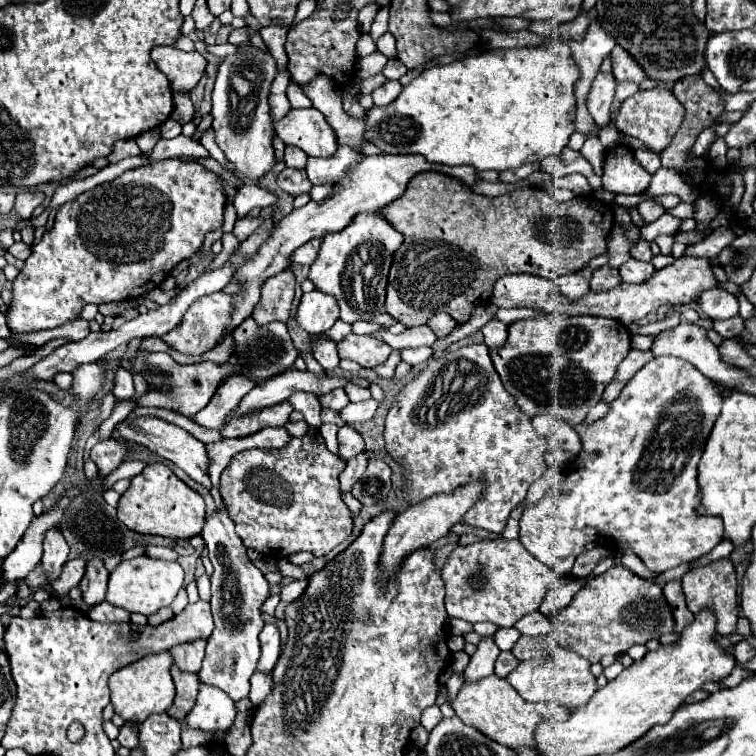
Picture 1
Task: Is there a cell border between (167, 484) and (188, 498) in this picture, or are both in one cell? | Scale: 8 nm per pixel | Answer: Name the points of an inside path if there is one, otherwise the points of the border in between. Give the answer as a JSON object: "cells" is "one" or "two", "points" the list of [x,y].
{"cells":"one","points":[[176,494]]}

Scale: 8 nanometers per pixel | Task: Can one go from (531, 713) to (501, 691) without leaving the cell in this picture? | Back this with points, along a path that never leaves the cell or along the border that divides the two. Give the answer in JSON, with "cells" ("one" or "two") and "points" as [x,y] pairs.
{"cells":"one","points":[[517,718]]}

